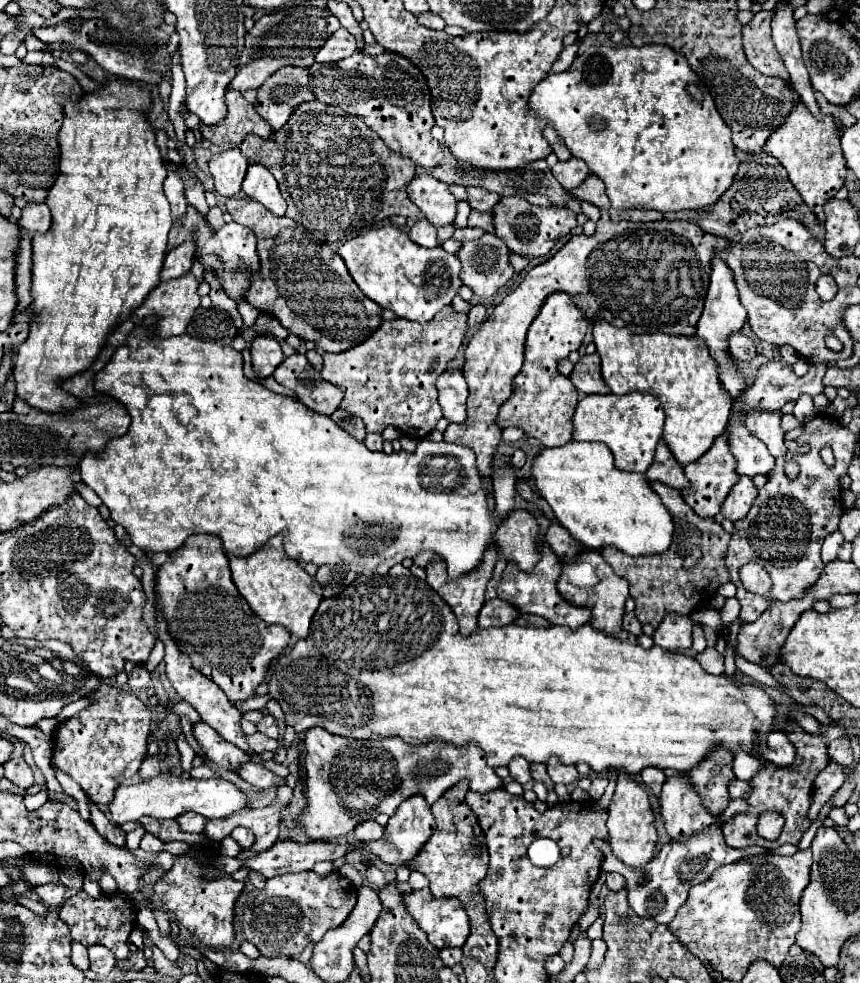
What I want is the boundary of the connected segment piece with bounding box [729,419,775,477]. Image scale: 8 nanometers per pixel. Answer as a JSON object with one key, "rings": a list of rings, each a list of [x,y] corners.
{"rings":[[[733,419],[733,429],[731,429],[731,453],[737,459],[737,469],[739,475],[767,475],[775,467],[775,459],[767,451],[767,447],[755,439],[755,435],[749,433],[737,419]]]}

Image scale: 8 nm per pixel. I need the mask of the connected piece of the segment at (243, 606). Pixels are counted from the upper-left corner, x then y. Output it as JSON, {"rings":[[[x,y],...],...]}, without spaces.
{"rings":[[[189,537],[179,553],[171,553],[157,569],[155,595],[157,611],[163,615],[161,619],[167,623],[167,631],[179,651],[187,653],[199,673],[221,685],[231,701],[245,701],[255,695],[271,661],[291,641],[287,629],[261,621],[239,595],[219,537]]]}

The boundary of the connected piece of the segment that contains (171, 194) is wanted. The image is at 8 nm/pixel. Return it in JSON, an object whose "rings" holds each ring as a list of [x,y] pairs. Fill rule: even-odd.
{"rings":[[[169,171],[163,187],[165,187],[165,195],[171,203],[173,221],[177,221],[177,219],[181,219],[181,215],[185,213],[185,207],[187,207],[187,199],[185,199],[185,193],[183,193],[183,181],[177,173]]]}

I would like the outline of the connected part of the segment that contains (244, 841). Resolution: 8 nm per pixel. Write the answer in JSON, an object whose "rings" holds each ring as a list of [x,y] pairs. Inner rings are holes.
{"rings":[[[235,827],[235,829],[233,829],[233,833],[231,833],[231,837],[233,837],[241,847],[251,847],[251,845],[253,845],[253,841],[255,841],[253,831],[251,831],[251,829],[247,829],[247,827]]]}

